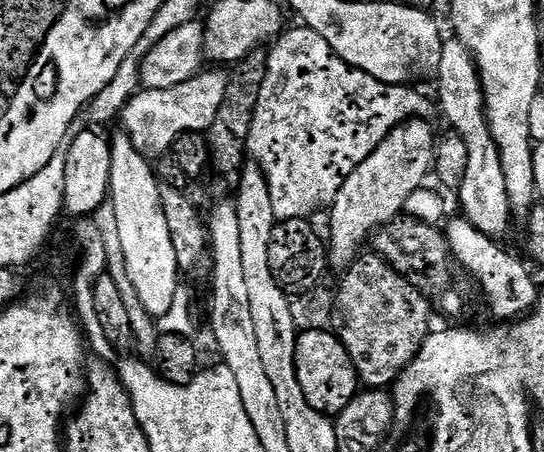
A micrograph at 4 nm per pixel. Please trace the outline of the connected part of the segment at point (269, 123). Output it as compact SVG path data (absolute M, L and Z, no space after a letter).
M306 27L298 28L288 28L270 46L267 55L265 79L261 83L261 95L255 104L255 114L249 131L249 139L247 140L247 153L250 160L258 165L259 170L263 172L265 179L269 183L269 200L273 203L273 215L276 222L297 219L298 217L310 218L311 213L317 212L318 209L326 210L331 202L335 200L337 191L341 191L345 179L349 179L349 175L353 175L355 168L361 163L365 163L365 159L369 159L369 155L373 155L376 147L387 138L396 125L418 118L422 114L419 112L423 109L423 97L415 90L418 88L412 87L410 84L390 85L389 83L381 83L377 79L373 79L373 75L369 75L360 69L354 69L349 63L345 63L340 59L333 51L333 47L329 47L329 43L325 43L325 39L321 39L321 35L317 35L317 31Z

